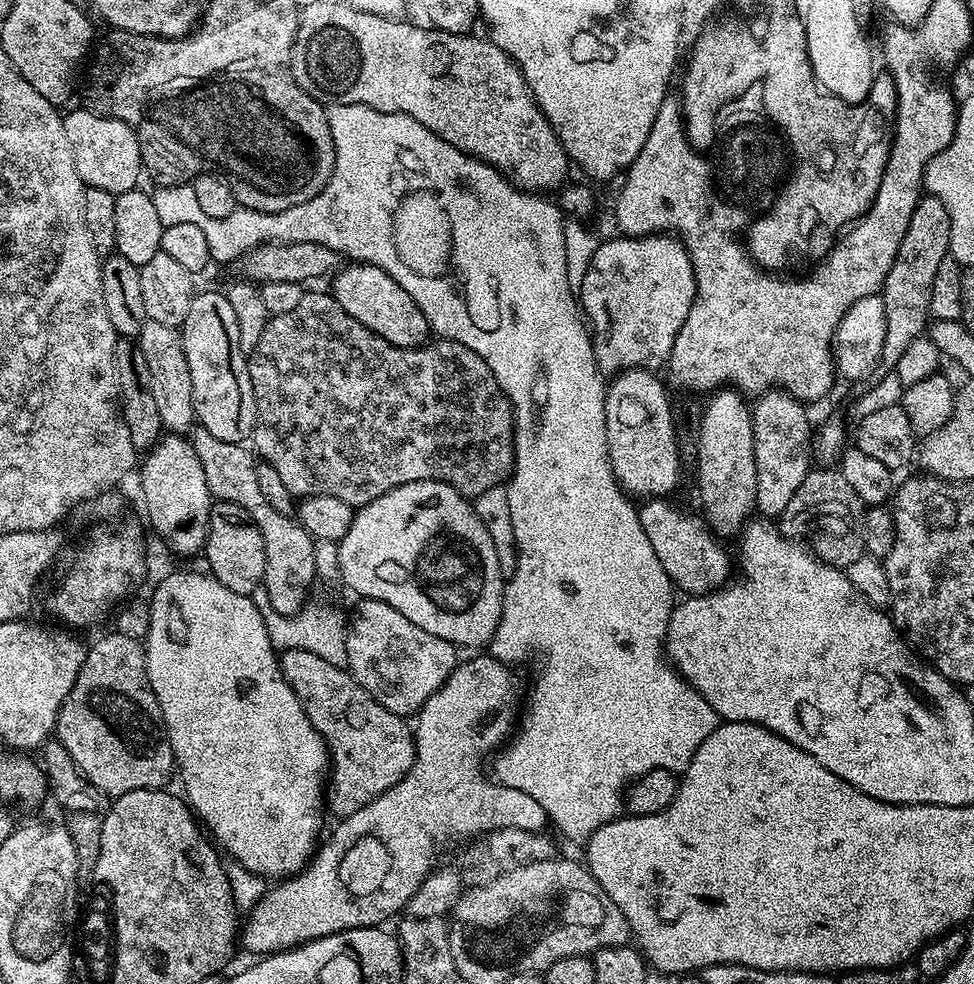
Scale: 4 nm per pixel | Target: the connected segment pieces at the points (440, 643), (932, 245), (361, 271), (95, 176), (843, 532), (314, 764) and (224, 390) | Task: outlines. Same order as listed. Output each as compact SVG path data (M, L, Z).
M361 599L359 603L352 621L346 624L347 671L364 688L412 688L415 703L426 703L430 694L437 692L456 669L456 645L422 630L422 626L414 626L410 618L398 614L386 602Z
M921 195L914 206L914 214L910 214L910 226L906 226L906 234L902 234L898 254L894 254L894 266L890 266L890 274L886 274L884 287L878 293L886 314L886 338L882 338L875 379L881 380L886 374L895 372L898 358L902 358L910 342L925 335L930 323L930 289L934 287L942 258L950 255L949 246L950 216L946 214L946 206L942 206L936 196Z
M348 262L331 277L331 280L330 295L338 302L338 306L342 306L342 310L346 310L350 318L358 318L362 326L386 338L386 342L399 348L419 348L429 339L430 329L422 310L418 310L418 302L414 302L414 298L410 298L410 294L406 294L406 290L402 290L402 286L398 286L398 282L394 282L394 278L390 278L386 270L373 264Z
M80 106L77 112L67 113L64 116L64 129L66 138L70 138L70 154L74 154L74 166L78 166L78 178L89 188L110 190L110 194L121 196L124 192L133 191L142 177L140 163L140 147L138 138L126 122L116 120L112 116L101 116L99 112L89 112L87 107Z
M816 467L809 471L802 486L798 486L794 498L790 498L790 506L786 506L786 510L778 518L778 527L786 536L806 538L812 551L822 562L846 570L857 558L865 555L866 506L835 467Z
M204 570L170 573L157 586L152 598L150 597L150 605L149 628L146 639L143 641L146 674L156 695L158 706L162 710L164 729L172 747L172 758L178 769L178 776L180 772L180 780L184 783L183 795L187 803L198 817L199 823L210 833L211 839L225 853L228 851L235 863L265 878L271 878L271 876L276 876L272 878L287 878L296 875L312 859L318 847L318 841L321 839L320 811L323 813L326 808L326 773L329 771L330 761L324 741L320 739L312 723L306 718L294 690L282 674L278 652L273 648L267 636L259 606L256 605L252 596L234 594L234 590L226 590L222 582L218 582Z
M197 291L182 325L186 366L190 366L190 386L194 386L196 424L210 430L222 442L244 444L256 425L254 386L250 386L248 356L238 346L238 322L227 295Z

